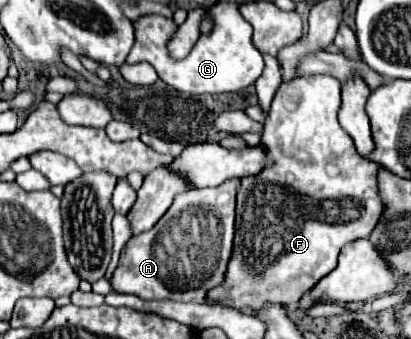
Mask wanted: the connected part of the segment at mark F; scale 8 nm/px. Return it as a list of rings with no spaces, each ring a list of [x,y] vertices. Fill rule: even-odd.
[[[307,75],[307,77],[297,77],[289,83],[281,83],[279,91],[275,93],[275,99],[271,101],[271,109],[267,113],[267,121],[265,121],[265,129],[263,129],[263,137],[261,137],[261,145],[267,147],[267,155],[271,155],[271,167],[265,167],[259,175],[251,175],[247,179],[241,179],[241,187],[237,193],[237,219],[235,219],[235,239],[233,239],[233,255],[227,263],[227,283],[223,283],[223,287],[215,287],[215,291],[211,291],[211,299],[219,299],[219,295],[227,295],[227,307],[239,309],[239,311],[257,311],[259,307],[263,307],[263,303],[279,303],[279,305],[295,305],[299,303],[299,299],[311,291],[315,287],[315,283],[319,283],[327,273],[331,273],[337,267],[337,255],[343,249],[343,245],[361,239],[361,237],[369,237],[369,233],[373,231],[373,227],[377,225],[381,213],[383,213],[383,203],[377,195],[377,163],[371,163],[367,159],[363,159],[357,151],[355,145],[351,141],[351,137],[341,129],[339,121],[337,121],[337,113],[341,107],[341,83],[331,77],[331,75]]]

